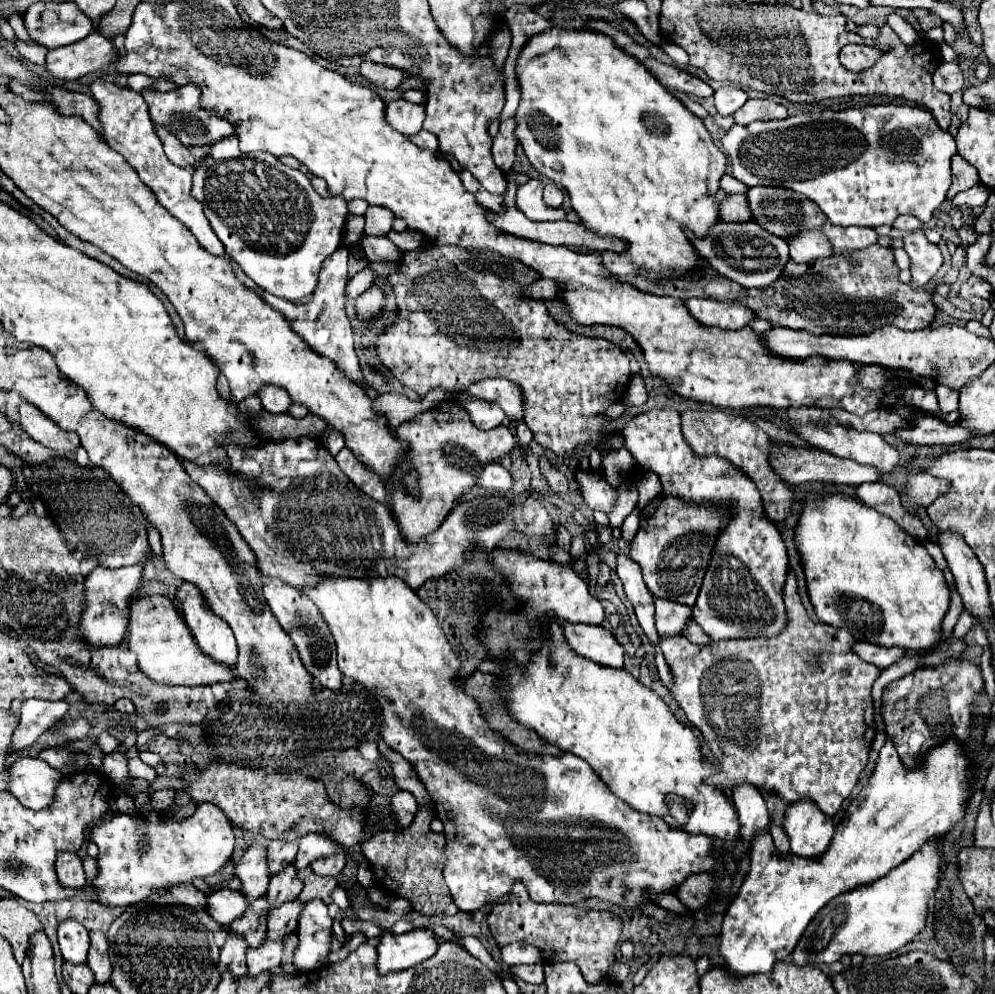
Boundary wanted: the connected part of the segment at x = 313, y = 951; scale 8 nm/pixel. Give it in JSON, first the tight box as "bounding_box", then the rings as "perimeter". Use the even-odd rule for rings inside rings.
{"bounding_box":[294,898,332,972],"perimeter":[[[320,898],[306,902],[298,918],[298,950],[294,954],[294,964],[308,972],[320,966],[320,962],[330,952],[332,942],[332,918],[326,904]]]}

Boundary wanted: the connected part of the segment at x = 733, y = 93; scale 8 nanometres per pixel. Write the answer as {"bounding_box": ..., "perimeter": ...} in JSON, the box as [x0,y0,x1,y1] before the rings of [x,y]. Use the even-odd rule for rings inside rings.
{"bounding_box":[714,86,748,116],"perimeter":[[[722,86],[722,88],[716,90],[714,100],[716,100],[716,110],[718,110],[722,116],[730,116],[730,114],[734,114],[740,106],[744,106],[744,102],[748,100],[748,96],[746,96],[746,92],[740,90],[740,88]]]}

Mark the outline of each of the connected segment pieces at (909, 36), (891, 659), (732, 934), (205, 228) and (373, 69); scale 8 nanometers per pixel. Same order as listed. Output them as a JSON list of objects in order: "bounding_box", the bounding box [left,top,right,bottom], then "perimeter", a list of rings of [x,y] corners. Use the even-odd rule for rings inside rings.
[{"bounding_box":[887,14,918,44],"perimeter":[[[890,14],[887,24],[902,38],[904,44],[914,44],[918,40],[918,32],[898,14]]]},{"bounding_box":[852,642,904,670],"perimeter":[[[856,642],[852,644],[852,652],[856,652],[856,656],[860,656],[860,660],[878,666],[880,670],[888,668],[890,664],[894,664],[898,658],[904,656],[902,648],[880,648],[876,644],[864,644],[864,642]]]},{"bounding_box":[720,734,978,978],"perimeter":[[[886,734],[886,744],[880,748],[876,768],[868,780],[866,798],[850,802],[842,822],[836,826],[836,836],[828,852],[816,860],[800,858],[794,854],[788,856],[776,854],[770,830],[764,828],[764,832],[760,832],[760,836],[756,836],[756,840],[750,844],[750,872],[724,916],[722,940],[720,940],[720,956],[724,962],[720,966],[736,978],[770,972],[778,960],[784,960],[792,954],[796,942],[800,940],[810,920],[832,898],[886,876],[890,868],[900,866],[914,852],[918,852],[928,840],[944,838],[964,818],[966,802],[970,798],[968,790],[972,782],[978,780],[978,766],[972,762],[966,748],[968,742],[946,740],[944,744],[940,744],[940,748],[928,752],[928,756],[924,756],[924,760],[916,764],[916,768],[904,768],[902,760],[896,754],[894,744]]]},{"bounding_box":[90,80,226,256],"perimeter":[[[96,80],[90,84],[90,92],[92,98],[96,100],[100,112],[98,112],[98,120],[102,124],[102,136],[108,142],[108,146],[116,152],[120,152],[126,162],[136,170],[136,174],[140,176],[140,180],[154,192],[156,200],[174,216],[178,218],[192,234],[194,238],[200,242],[200,246],[204,250],[208,250],[214,256],[226,256],[224,246],[220,244],[218,236],[214,236],[204,212],[202,212],[202,204],[192,200],[190,196],[190,186],[192,186],[192,172],[202,165],[204,157],[194,164],[191,168],[180,168],[174,166],[164,150],[162,150],[162,140],[156,134],[156,128],[148,116],[148,106],[144,104],[144,98],[140,92],[134,92],[130,88],[120,88],[116,84],[104,82],[104,80]]]},{"bounding_box":[360,62,408,90],"perimeter":[[[364,62],[360,66],[360,76],[374,82],[376,86],[382,86],[382,88],[388,88],[388,90],[398,88],[404,82],[404,78],[408,78],[408,74],[402,72],[402,70],[382,66],[382,64],[374,64],[374,62]]]}]

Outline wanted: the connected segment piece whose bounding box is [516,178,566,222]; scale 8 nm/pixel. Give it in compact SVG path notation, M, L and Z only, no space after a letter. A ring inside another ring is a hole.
M532 180L526 182L522 186L518 186L518 198L516 198L516 206L530 218L536 222L546 222L546 220L560 220L566 218L564 208L550 208L544 204L542 200L542 188L544 182L540 180Z

